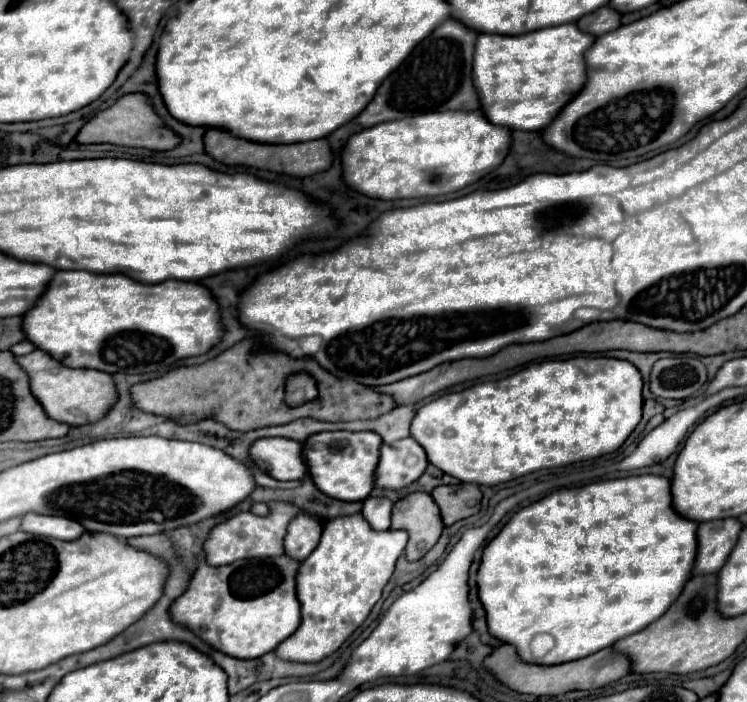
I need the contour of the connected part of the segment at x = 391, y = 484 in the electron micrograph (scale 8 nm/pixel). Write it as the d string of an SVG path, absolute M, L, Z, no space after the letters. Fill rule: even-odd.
M402 438L396 440L396 444L382 444L376 484L384 488L404 488L418 480L426 466L426 452L414 438Z

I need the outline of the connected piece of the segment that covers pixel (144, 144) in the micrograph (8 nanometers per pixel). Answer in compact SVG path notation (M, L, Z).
M126 94L118 98L108 110L98 112L92 120L88 120L74 138L80 144L118 144L118 146L132 146L132 148L148 148L148 150L170 150L174 148L180 138L168 130L158 114L146 104L146 96L142 94Z

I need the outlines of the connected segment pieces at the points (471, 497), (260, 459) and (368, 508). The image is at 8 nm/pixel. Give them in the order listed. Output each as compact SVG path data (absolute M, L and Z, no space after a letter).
M456 484L456 486L436 486L432 498L438 504L444 524L450 526L462 518L468 518L480 510L482 492L476 484Z
M260 438L250 448L252 460L276 480L302 480L308 476L304 442L290 438Z
M372 496L364 500L364 518L370 522L376 530L388 530L390 528L390 512L392 512L392 500L386 496Z

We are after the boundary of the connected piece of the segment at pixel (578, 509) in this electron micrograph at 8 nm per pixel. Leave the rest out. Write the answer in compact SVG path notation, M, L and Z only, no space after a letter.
M628 476L628 478L592 482L582 488L554 490L552 494L544 496L542 500L518 510L504 524L504 528L486 544L486 548L482 552L482 562L480 562L480 568L476 574L476 586L478 586L478 598L486 610L488 632L506 644L512 644L522 662L532 662L530 660L530 656L532 656L530 640L536 634L540 634L540 632L552 634L556 638L556 646L548 656L544 656L544 666L580 660L580 658L586 658L602 648L610 648L616 640L622 640L622 636L640 632L642 628L646 628L648 624L658 620L658 616L662 616L662 612L666 612L666 608L670 608L670 604L678 598L686 580L692 574L694 552L696 552L696 528L698 528L696 522L684 520L682 516L678 516L674 512L672 496L670 496L670 480L662 478L662 476Z

